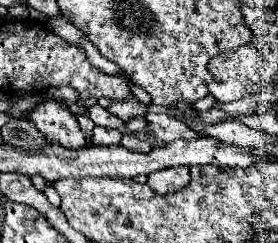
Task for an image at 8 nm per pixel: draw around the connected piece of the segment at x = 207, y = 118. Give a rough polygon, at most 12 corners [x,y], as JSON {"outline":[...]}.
{"outline":[[219,108],[196,111],[198,118],[207,124],[225,120],[225,112]]}

